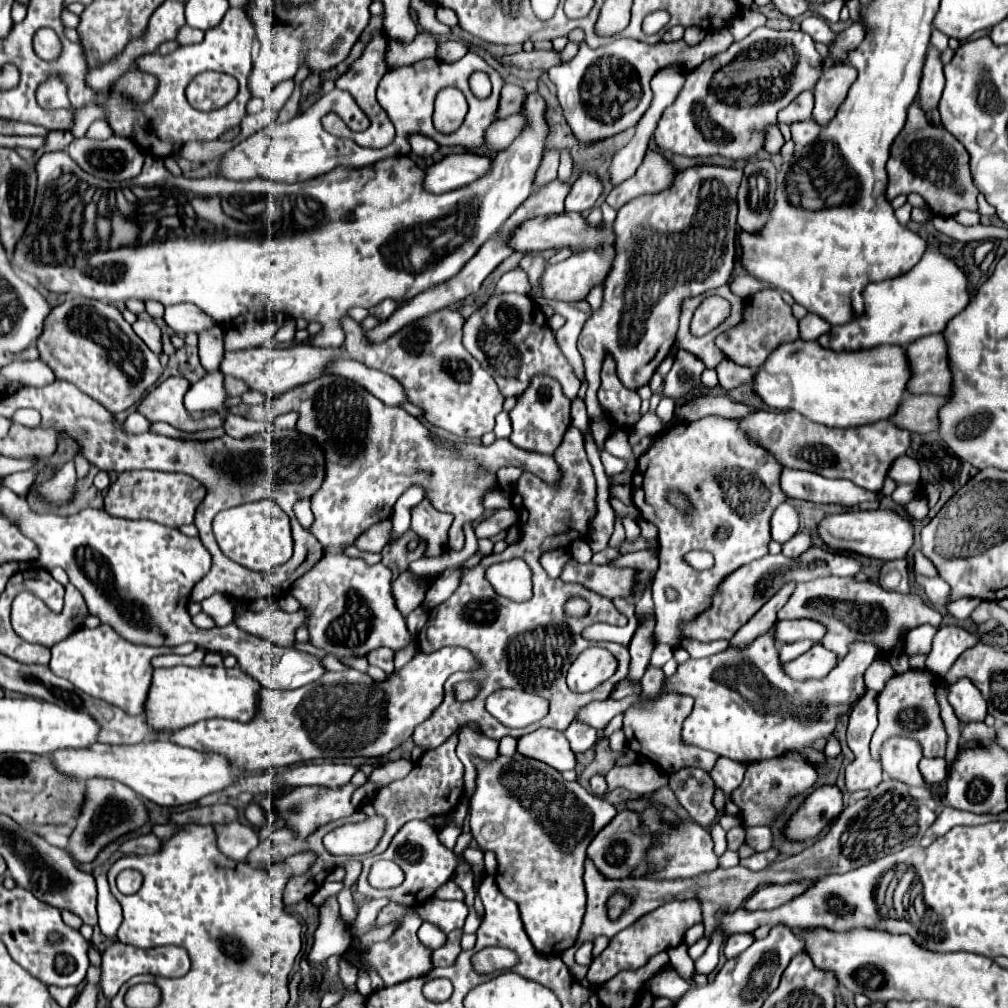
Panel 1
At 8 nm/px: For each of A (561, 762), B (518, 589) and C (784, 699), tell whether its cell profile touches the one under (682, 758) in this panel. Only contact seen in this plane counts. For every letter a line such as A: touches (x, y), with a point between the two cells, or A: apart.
A: apart
B: apart
C: touches (685, 719)

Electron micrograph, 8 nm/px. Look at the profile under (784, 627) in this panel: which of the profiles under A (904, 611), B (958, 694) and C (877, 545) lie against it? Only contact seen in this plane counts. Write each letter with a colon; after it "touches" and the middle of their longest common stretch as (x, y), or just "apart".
A: touches (811, 619)
B: apart
C: apart

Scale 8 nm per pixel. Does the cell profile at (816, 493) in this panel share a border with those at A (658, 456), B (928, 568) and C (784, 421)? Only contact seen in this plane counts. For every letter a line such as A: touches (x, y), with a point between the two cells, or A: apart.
A: touches (780, 484)
B: apart
C: touches (832, 478)

